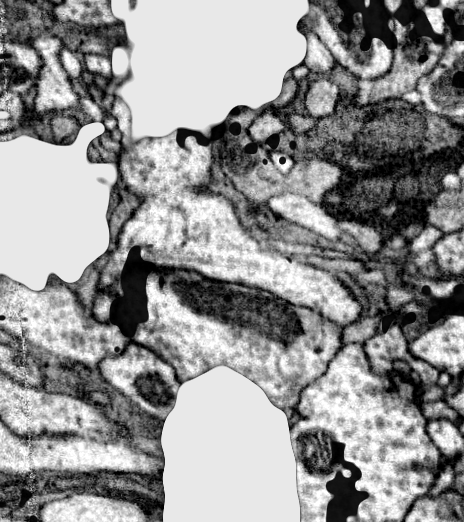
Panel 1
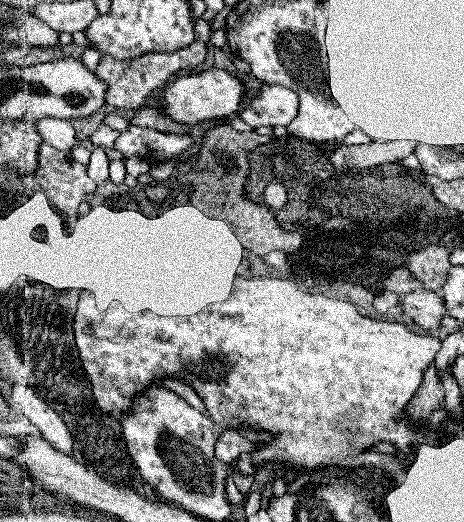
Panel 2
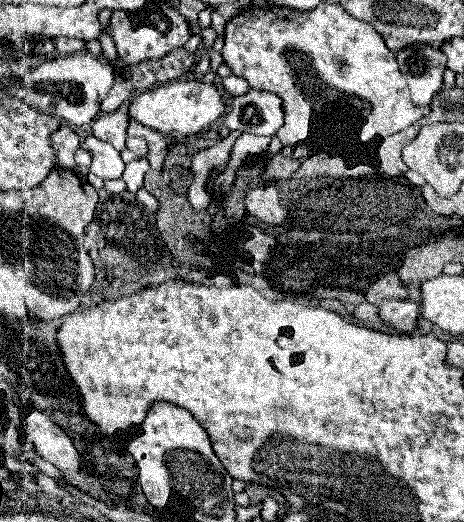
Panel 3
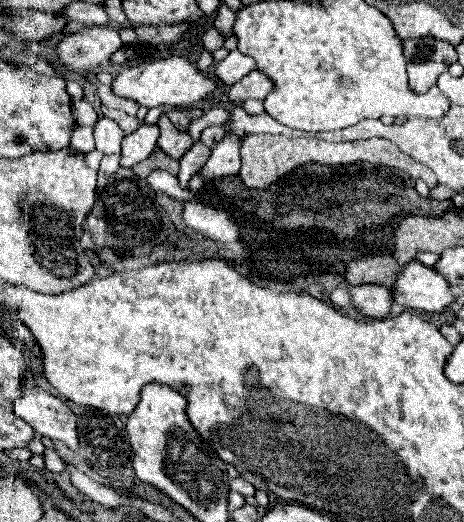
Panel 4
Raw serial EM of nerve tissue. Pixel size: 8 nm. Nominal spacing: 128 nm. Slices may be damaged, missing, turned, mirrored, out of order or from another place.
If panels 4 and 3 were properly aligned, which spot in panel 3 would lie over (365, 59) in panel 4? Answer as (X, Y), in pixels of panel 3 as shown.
(356, 83)

